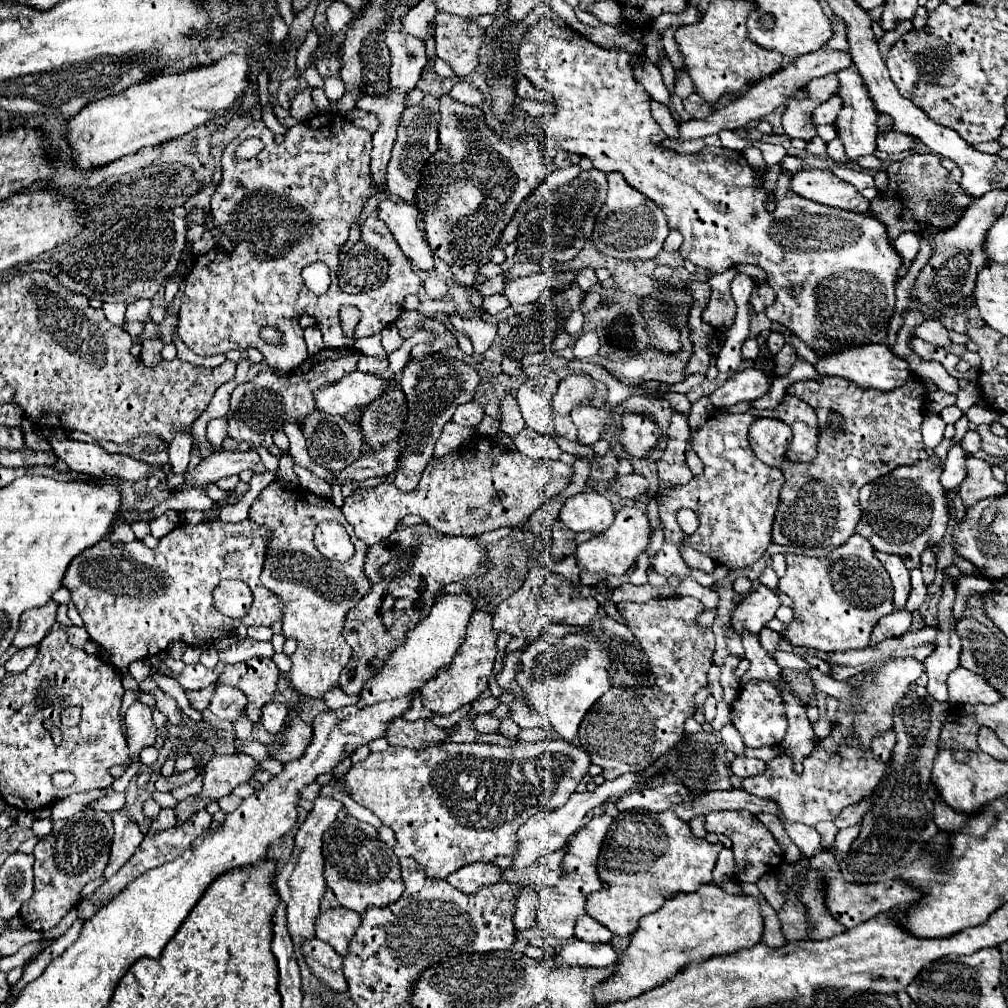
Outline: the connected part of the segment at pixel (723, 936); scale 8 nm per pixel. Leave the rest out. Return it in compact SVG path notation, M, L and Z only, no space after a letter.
M703 883L693 893L677 893L667 903L639 921L631 945L617 959L617 971L595 989L599 1005L625 1001L673 979L689 963L701 963L715 955L753 947L763 937L763 915L757 897L731 895L715 883Z

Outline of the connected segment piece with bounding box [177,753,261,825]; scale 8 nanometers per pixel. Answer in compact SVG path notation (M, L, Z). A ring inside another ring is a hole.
M233 753L233 755L213 755L205 763L205 785L203 791L195 799L185 799L177 805L179 825L187 821L199 809L205 809L207 803L225 797L233 791L235 785L243 781L251 781L253 773L261 769L261 763L247 753Z

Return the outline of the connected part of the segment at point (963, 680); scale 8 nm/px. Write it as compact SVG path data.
M957 667L949 679L949 703L957 706L963 704L985 704L995 705L1001 697L999 691L995 691L993 685L989 685L987 679L983 679L981 675L967 671L965 667Z

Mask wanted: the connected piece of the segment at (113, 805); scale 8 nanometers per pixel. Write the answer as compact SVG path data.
M114 793L110 796L105 796L93 803L91 803L85 811L96 813L98 811L113 812L124 807L125 793Z

